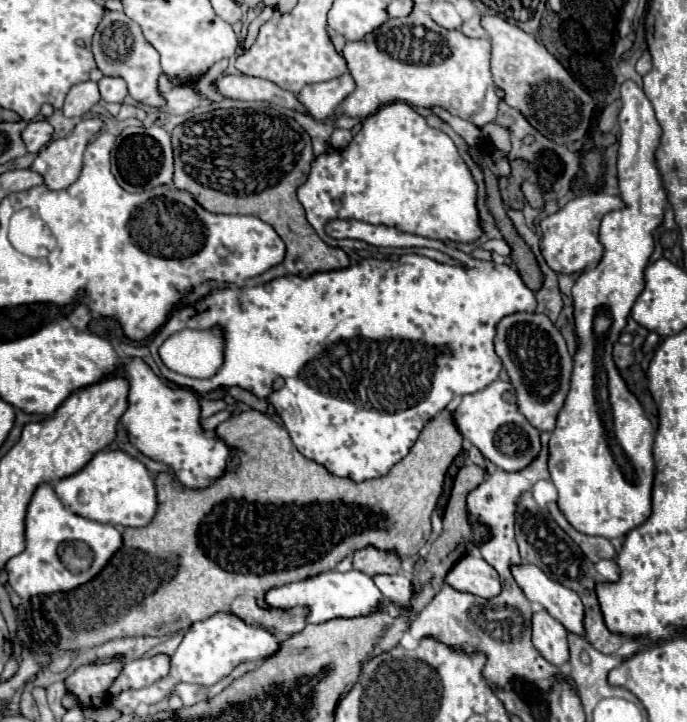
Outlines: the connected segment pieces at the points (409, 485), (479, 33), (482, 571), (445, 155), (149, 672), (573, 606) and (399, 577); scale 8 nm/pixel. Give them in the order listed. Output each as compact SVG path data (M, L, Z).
M244 411L224 423L220 423L216 427L216 437L222 439L228 449L230 449L230 459L228 465L224 469L224 473L214 479L208 487L204 489L188 489L184 487L174 473L158 473L154 483L156 483L156 491L158 491L158 509L154 519L142 527L142 529L124 529L122 533L122 547L112 555L112 559L108 561L108 565L88 583L80 585L78 589L66 591L66 593L52 593L52 595L38 595L36 599L24 601L20 607L16 607L16 641L22 645L24 651L30 651L34 655L54 655L60 651L80 651L80 649L92 649L98 647L110 639L118 639L118 637L134 637L134 635L154 635L154 637L164 637L170 635L178 629L188 627L194 621L204 621L216 613L234 613L240 615L240 619L244 619L244 623L256 623L256 625L266 625L266 627L274 627L278 633L282 635L292 635L304 629L306 625L306 609L290 609L290 611L280 611L280 609L270 609L264 605L264 593L270 587L278 587L284 583L292 583L292 581L300 581L324 571L334 569L344 557L352 555L356 549L362 549L364 545L374 545L378 549L394 549L398 551L402 557L410 555L410 553L418 553L418 549L426 543L432 525L430 525L430 513L434 511L438 497L442 493L442 483L444 483L444 475L446 469L450 467L450 463L454 461L454 457L462 451L462 435L458 433L456 425L450 419L448 411L438 413L432 421L428 421L424 425L424 429L420 431L418 441L414 443L412 451L400 461L396 463L388 475L380 477L380 479L372 479L372 481L362 481L362 483L352 483L350 479L342 479L342 477L334 477L330 475L322 465L312 463L310 459L306 459L292 443L288 431L278 425L276 421L272 421L268 415L260 413L260 411Z
M474 15L470 21L462 25L462 33L468 37L484 37L486 31L480 27L480 15Z
M462 555L448 571L446 583L458 591L468 591L478 597L490 599L500 593L502 585L496 569L480 555Z
M404 101L382 105L376 113L366 117L362 129L354 135L348 147L320 153L312 161L306 183L298 187L298 199L304 205L314 231L332 247L342 247L342 241L328 237L324 231L326 223L332 219L358 219L372 225L396 227L404 233L428 239L450 239L460 243L472 243L482 233L476 211L476 183L466 163L460 159L454 141L446 133L432 129L426 119Z
M154 655L146 659L128 661L116 679L116 689L142 689L160 679L170 671L170 655Z
M514 563L512 575L528 601L540 603L570 633L584 635L584 605L572 589L548 579L548 575L532 563Z
M396 573L396 575L374 575L376 587L382 591L386 599L390 599L398 607L406 607L412 597L412 581L410 575Z

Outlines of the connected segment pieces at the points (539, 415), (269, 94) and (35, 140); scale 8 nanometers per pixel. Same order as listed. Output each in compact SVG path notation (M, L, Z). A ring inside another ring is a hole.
M514 313L498 323L496 353L500 355L510 381L516 387L520 413L538 431L552 431L556 427L556 415L560 413L560 407L564 407L570 391L572 373L572 357L562 333L546 315Z
M220 75L216 79L216 89L222 97L234 101L270 101L280 107L306 111L290 91L248 75Z
M38 119L38 121L30 121L28 127L22 133L22 139L26 143L26 149L30 153L38 153L50 139L52 139L52 125L46 119Z

